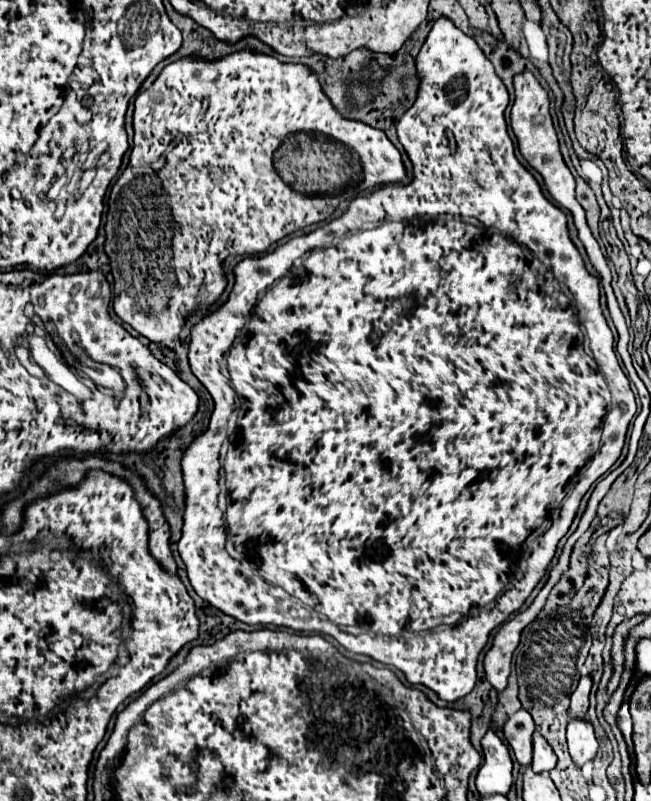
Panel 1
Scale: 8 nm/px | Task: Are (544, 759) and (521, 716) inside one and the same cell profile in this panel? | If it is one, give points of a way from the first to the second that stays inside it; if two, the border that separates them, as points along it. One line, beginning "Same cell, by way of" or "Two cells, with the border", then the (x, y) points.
Two cells, with the border (529, 768), (529, 765), (531, 764), (533, 748), (532, 738), (535, 734), (535, 731)

